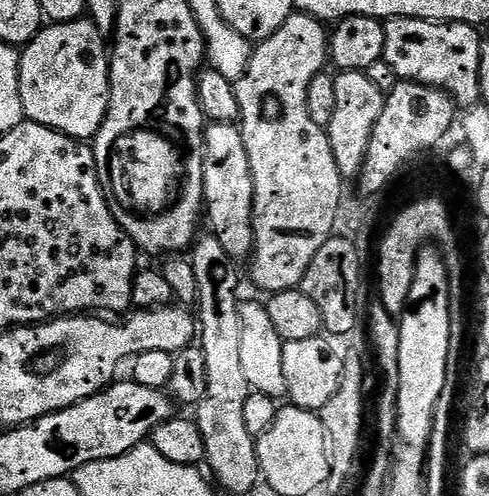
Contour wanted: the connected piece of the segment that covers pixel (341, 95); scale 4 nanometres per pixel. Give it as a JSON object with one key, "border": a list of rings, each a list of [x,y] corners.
{"border":[[[337,71],[335,75],[335,117],[327,128],[331,153],[335,153],[335,165],[339,165],[342,180],[356,180],[365,164],[365,150],[369,147],[375,121],[383,113],[386,92],[380,91],[364,71]]]}

